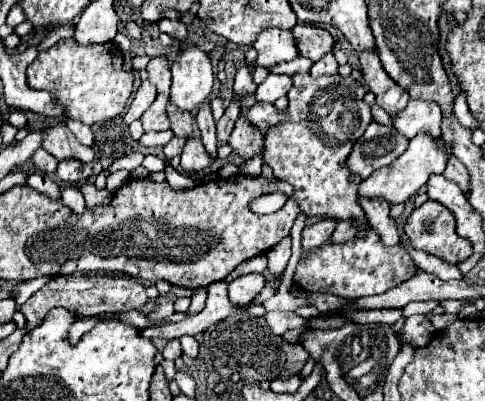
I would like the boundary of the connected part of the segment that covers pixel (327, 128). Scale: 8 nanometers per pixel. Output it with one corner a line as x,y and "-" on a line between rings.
299,72
299,74
293,74
291,80
293,80
293,88
287,92
287,100
289,100
287,116
279,124
275,124
267,130
265,156
263,156
265,164
269,164
273,168
273,174
277,180
285,180
295,188
293,196
295,196
299,208
307,216
331,214
337,220
353,218
355,222
367,222
363,208
357,204
357,186
359,186
361,178
345,166
353,144
363,136
365,128
373,120
371,108
363,102
363,96
367,92
365,86
357,80
353,80
351,76
343,78
339,74
313,78
309,72

